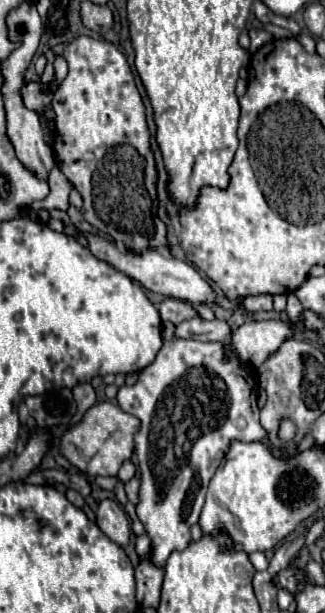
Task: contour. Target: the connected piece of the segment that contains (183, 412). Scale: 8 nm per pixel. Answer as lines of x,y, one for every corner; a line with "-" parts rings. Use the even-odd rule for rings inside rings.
195,339
165,341
155,363
139,371
139,379
131,387
121,387
117,393
119,407
141,421
135,433
135,451
141,471
141,491
137,517
147,529
155,549
153,563
163,567
171,551
181,551
191,543
191,525
199,521
209,479
219,467
223,455
229,451
231,443
237,441
263,441
267,431
259,423
257,407
259,375
251,367
243,367
235,353
227,353
225,343
203,343

